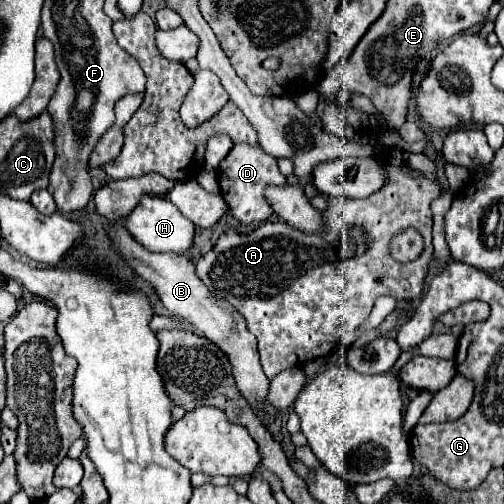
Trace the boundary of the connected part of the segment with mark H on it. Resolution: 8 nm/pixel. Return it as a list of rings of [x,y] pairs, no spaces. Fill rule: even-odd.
[[[145,195],[137,203],[137,207],[131,211],[131,215],[125,221],[129,233],[137,237],[141,245],[153,251],[173,251],[173,253],[185,253],[193,241],[193,223],[181,215],[181,211],[165,197],[153,197]]]

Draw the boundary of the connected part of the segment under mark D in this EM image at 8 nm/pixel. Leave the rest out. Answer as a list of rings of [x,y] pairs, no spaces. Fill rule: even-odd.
[[[245,143],[233,145],[229,155],[225,157],[225,161],[221,161],[221,165],[217,169],[217,179],[219,179],[221,195],[229,203],[231,213],[239,223],[253,223],[255,215],[257,215],[257,223],[267,221],[273,215],[273,209],[267,203],[263,191],[269,183],[283,185],[287,181],[285,175],[281,175],[275,157],[267,155],[261,147],[253,147],[253,145],[245,145]]]

